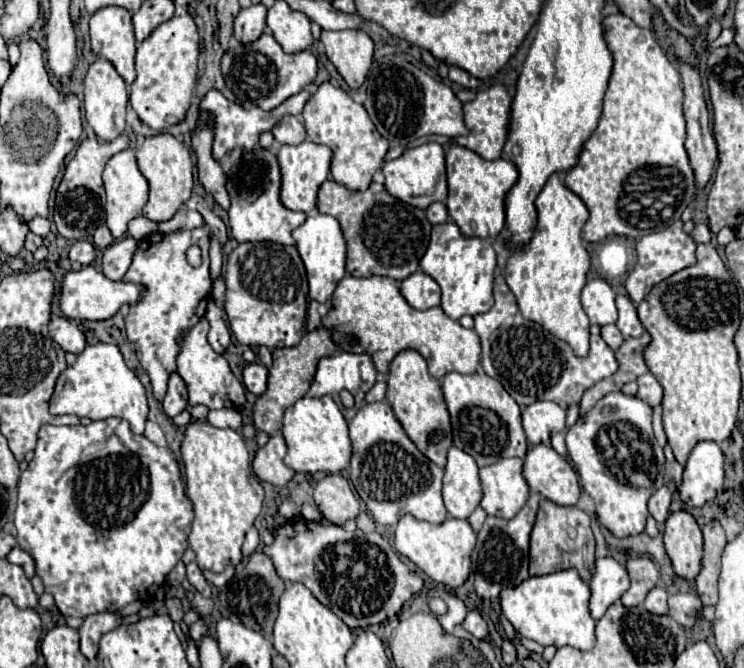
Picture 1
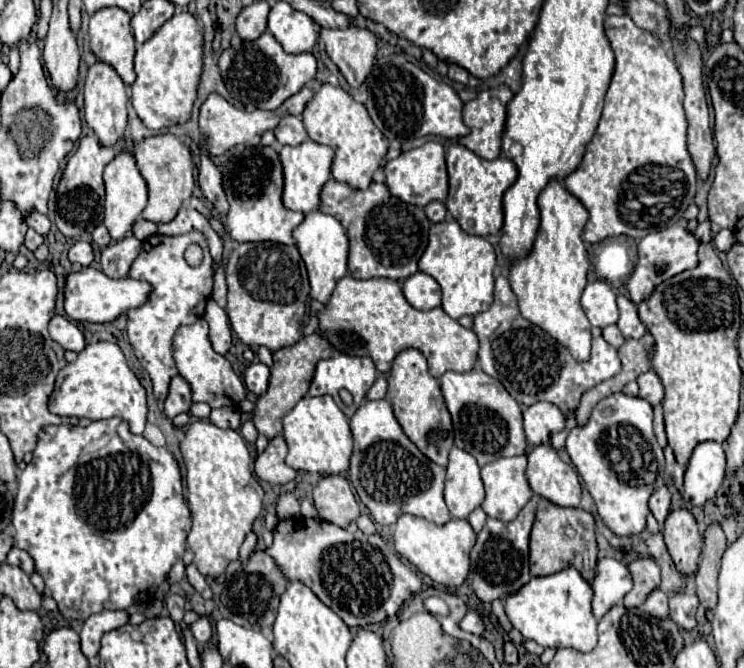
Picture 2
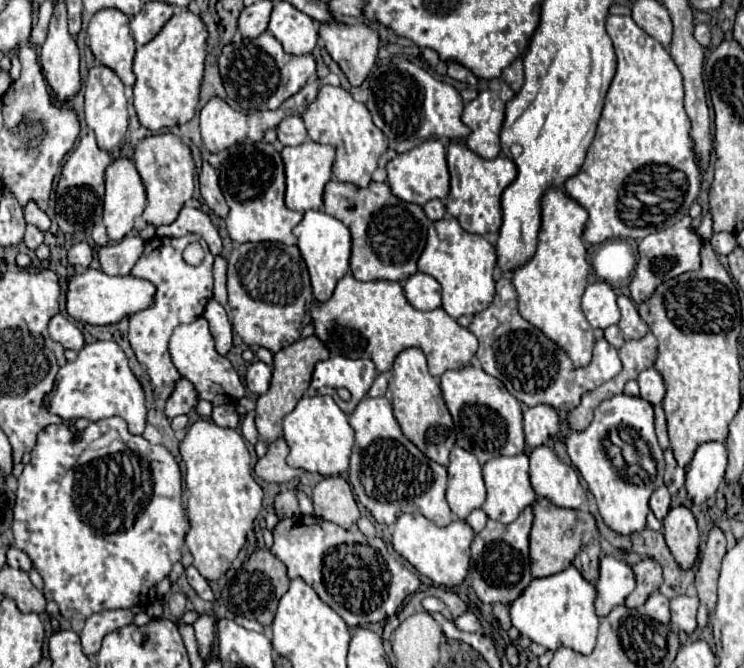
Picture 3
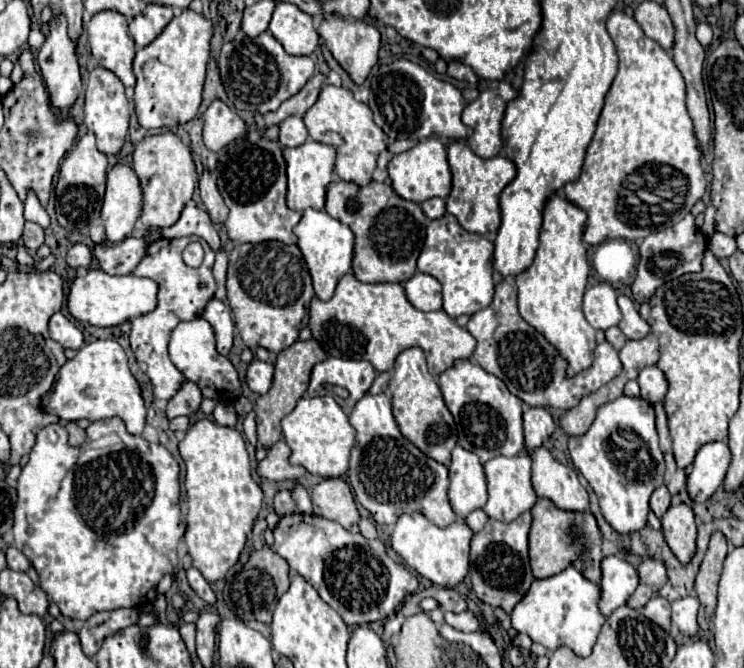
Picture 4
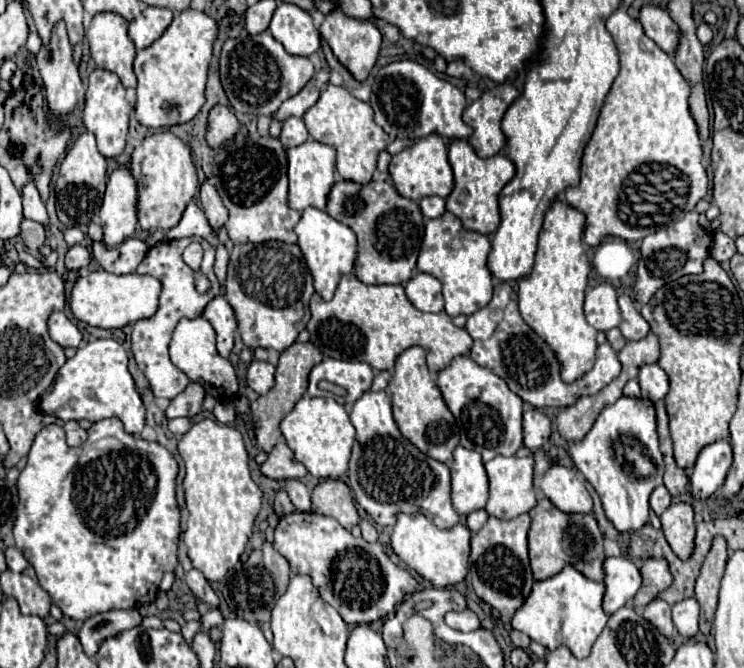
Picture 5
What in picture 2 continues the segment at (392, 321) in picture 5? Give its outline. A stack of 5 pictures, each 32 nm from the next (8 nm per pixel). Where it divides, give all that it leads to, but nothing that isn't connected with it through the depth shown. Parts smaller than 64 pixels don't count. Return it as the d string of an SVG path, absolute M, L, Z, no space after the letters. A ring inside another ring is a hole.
M346 274L336 284L330 302L322 312L316 314L316 318L318 334L330 342L334 352L344 352L348 356L368 356L374 360L376 370L382 374L390 370L396 354L406 348L418 348L426 356L430 374L434 378L440 378L446 370L466 372L476 364L476 334L452 320L442 308L428 312L412 308L396 280L356 280Z

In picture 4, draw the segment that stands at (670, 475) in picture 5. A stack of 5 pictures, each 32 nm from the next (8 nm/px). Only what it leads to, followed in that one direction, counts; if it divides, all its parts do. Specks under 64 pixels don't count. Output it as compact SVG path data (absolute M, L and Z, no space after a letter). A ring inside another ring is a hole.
M666 454L664 458L666 458L664 484L666 484L666 488L670 490L670 494L672 494L672 496L676 496L676 494L684 492L684 488L686 488L686 472L684 472L682 468L678 468L678 466L676 466L676 462L674 462L674 456L672 456L672 454Z

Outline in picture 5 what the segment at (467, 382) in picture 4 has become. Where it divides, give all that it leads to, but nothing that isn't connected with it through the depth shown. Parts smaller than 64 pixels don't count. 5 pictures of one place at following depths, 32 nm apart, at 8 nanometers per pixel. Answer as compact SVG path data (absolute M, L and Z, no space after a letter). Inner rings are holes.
M456 356L436 376L436 384L456 416L460 428L460 444L482 454L484 462L494 456L514 456L522 446L522 398L516 396L508 384L490 368L476 364L470 356Z

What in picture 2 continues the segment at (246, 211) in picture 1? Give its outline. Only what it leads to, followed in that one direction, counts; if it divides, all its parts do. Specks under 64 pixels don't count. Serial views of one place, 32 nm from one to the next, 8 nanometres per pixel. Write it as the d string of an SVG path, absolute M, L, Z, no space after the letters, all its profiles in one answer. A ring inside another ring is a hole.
M248 146L232 166L222 170L222 186L230 204L226 230L236 242L278 242L294 244L292 230L304 220L302 212L292 212L282 204L282 164L272 146Z

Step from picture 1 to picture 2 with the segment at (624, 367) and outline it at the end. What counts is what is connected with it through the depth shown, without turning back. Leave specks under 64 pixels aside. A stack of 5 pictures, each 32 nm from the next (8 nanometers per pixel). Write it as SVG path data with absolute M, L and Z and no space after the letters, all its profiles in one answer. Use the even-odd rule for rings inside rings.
M646 332L642 338L638 340L626 340L622 344L622 348L618 350L618 356L622 360L622 370L620 374L616 374L614 378L598 384L596 388L584 392L580 406L576 408L576 426L584 426L590 420L590 412L592 408L602 400L608 398L610 394L622 392L624 384L628 384L630 380L636 380L642 372L650 370L650 352L654 348L654 336L650 332Z

